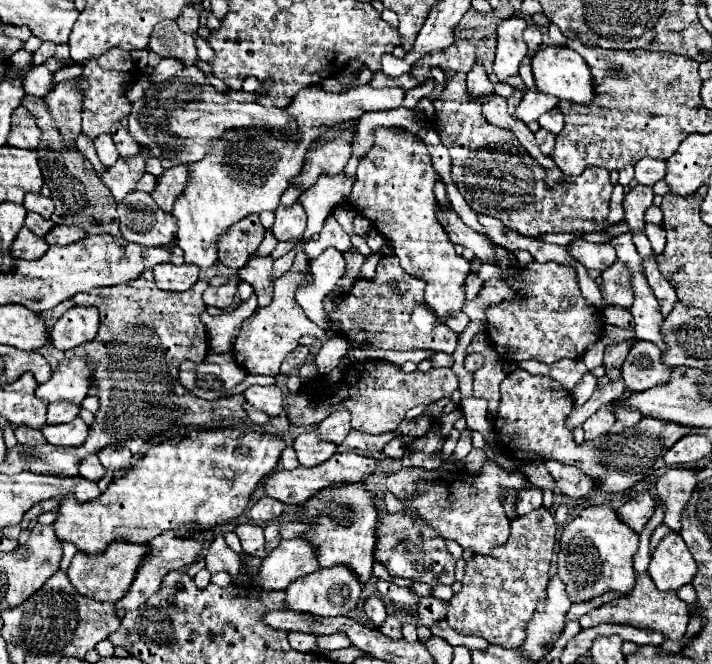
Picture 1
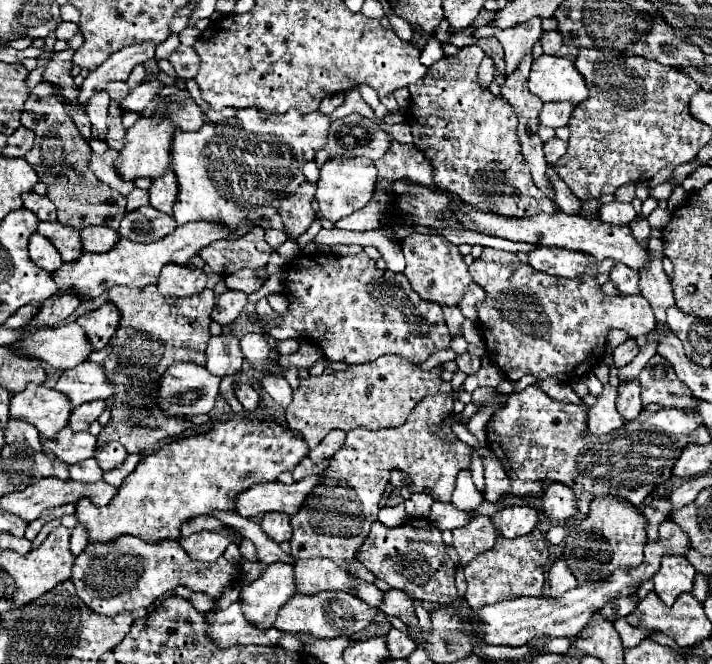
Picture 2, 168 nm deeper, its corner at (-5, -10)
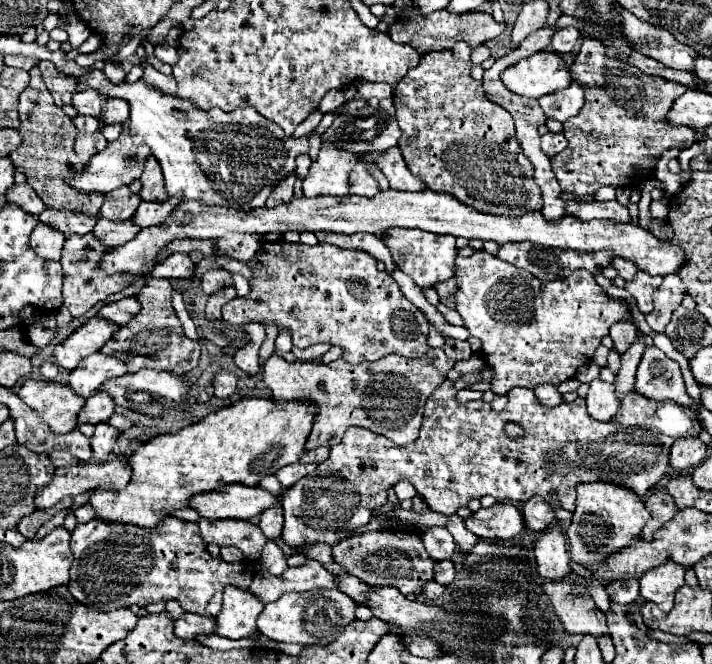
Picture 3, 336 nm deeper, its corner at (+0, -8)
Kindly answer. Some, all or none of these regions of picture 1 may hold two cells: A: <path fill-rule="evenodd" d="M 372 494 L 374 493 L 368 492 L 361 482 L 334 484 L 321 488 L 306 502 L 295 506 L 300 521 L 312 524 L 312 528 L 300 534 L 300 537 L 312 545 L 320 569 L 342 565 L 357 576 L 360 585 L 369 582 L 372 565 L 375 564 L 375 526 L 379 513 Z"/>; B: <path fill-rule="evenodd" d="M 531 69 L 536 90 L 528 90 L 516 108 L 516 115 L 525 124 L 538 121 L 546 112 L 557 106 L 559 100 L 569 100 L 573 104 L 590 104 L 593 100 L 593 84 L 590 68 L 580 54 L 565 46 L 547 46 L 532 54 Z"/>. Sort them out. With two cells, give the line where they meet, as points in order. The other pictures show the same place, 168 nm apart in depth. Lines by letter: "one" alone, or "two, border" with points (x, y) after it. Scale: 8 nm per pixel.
A: one
B: two, border (537, 89), (551, 93), (559, 99)

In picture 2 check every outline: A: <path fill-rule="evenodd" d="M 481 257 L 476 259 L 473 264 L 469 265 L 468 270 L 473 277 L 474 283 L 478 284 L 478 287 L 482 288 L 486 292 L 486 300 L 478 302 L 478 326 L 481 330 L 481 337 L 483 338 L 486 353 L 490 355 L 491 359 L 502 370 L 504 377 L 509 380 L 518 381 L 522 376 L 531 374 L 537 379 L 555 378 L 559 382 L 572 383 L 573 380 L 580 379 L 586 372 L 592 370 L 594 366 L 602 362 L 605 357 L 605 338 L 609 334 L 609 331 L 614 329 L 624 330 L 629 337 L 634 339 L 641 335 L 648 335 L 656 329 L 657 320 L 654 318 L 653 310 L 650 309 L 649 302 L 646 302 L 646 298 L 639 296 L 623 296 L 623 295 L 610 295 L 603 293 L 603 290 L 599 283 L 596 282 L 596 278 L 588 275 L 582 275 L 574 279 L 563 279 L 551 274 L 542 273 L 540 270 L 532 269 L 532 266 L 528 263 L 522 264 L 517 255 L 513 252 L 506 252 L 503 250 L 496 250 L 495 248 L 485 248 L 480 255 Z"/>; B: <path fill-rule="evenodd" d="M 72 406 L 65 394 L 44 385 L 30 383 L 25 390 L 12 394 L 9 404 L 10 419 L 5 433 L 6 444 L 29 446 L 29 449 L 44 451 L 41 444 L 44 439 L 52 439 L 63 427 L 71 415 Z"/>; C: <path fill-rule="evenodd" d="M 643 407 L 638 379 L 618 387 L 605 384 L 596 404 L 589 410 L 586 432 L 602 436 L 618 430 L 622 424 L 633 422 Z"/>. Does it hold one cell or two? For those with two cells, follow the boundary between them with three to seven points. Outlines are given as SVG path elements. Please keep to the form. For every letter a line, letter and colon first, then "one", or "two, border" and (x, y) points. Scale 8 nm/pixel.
A: one
B: two, border (10, 419), (18, 418), (28, 421), (42, 438)
C: two, border (618, 387), (615, 409), (626, 421)

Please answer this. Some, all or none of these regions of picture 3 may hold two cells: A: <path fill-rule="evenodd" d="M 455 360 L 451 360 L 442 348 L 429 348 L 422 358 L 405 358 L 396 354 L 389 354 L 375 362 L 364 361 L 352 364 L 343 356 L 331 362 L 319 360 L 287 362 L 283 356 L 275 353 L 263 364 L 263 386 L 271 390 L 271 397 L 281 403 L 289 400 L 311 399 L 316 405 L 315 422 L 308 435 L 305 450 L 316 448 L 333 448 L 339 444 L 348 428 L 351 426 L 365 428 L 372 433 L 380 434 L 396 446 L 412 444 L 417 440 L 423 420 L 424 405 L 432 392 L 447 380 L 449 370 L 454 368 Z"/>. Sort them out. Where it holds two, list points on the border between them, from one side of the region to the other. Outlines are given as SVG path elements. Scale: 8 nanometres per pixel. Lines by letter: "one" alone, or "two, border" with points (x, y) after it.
A: one

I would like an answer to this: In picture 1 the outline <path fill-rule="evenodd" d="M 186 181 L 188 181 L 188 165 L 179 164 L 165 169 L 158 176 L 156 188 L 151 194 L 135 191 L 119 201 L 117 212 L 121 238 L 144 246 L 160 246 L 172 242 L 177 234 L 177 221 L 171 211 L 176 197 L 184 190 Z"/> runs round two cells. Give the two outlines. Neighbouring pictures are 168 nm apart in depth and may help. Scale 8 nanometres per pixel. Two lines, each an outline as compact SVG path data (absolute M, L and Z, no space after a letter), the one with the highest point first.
M179 164L179 166L165 169L158 176L156 188L150 196L160 209L171 213L176 197L180 196L184 190L186 181L188 181L188 165Z
M135 191L117 204L121 238L144 246L172 242L177 234L177 221L172 213L160 209L152 196Z

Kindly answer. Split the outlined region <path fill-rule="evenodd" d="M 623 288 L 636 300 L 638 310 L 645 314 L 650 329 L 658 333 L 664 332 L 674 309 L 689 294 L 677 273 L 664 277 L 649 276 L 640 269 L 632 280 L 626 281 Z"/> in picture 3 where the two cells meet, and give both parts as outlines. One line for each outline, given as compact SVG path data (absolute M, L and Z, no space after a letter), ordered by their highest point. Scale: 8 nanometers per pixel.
M638 269L634 278L627 280L623 288L634 297L636 304L638 304L638 310L646 315L652 312L653 295L655 295L655 290L658 290L659 286L662 285L662 282L663 277L649 276L648 273Z
M677 273L664 276L662 285L655 290L655 295L653 295L652 312L645 315L650 329L663 333L664 327L671 320L674 309L682 304L684 297L688 294L687 287Z

